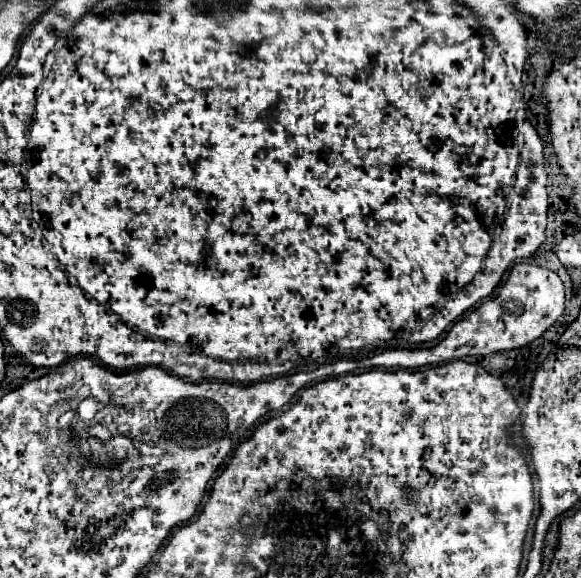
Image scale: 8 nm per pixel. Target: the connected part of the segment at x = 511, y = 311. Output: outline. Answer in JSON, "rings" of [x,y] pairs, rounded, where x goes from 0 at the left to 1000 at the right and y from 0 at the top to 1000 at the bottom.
{"rings":[[[888,457],[874,484],[864,491],[857,509],[826,526],[816,540],[788,554],[768,585],[761,585],[747,602],[719,606],[664,606],[644,619],[620,623],[620,637],[726,637],[750,633],[785,619],[802,616],[836,616],[850,609],[871,609],[898,602],[923,585],[929,585],[971,540],[971,495],[957,471],[919,460],[919,457]]]}

